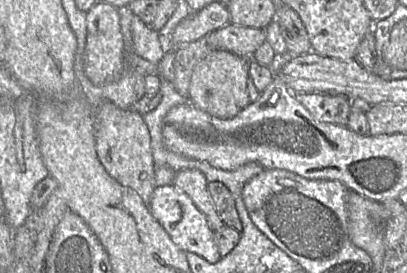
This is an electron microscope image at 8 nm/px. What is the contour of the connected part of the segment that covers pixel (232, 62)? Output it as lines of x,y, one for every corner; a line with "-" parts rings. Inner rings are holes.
213,50
194,67
188,100
202,111
218,118
228,119
240,113
249,103
247,81
249,62
226,50

